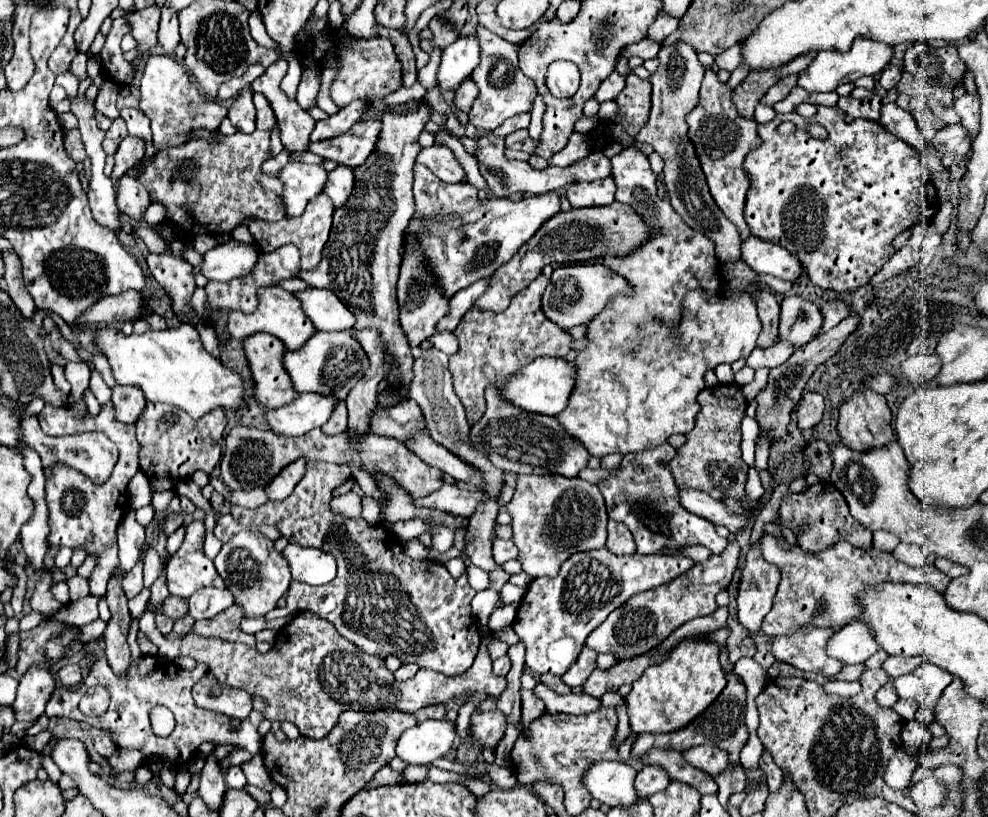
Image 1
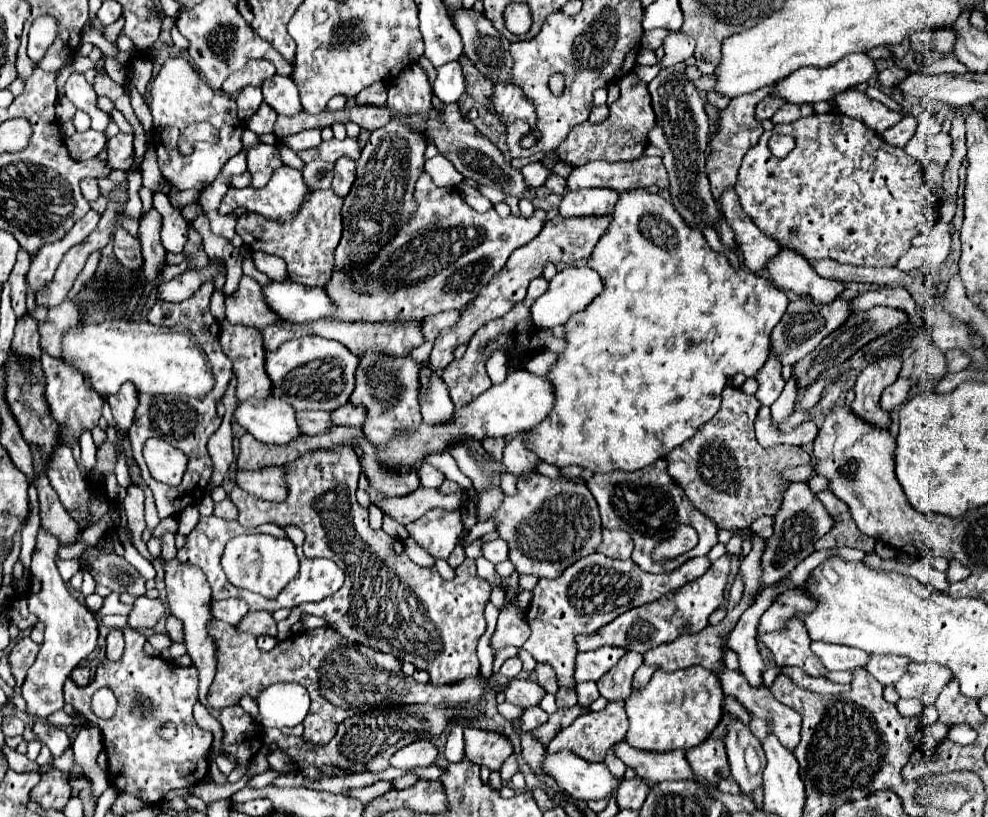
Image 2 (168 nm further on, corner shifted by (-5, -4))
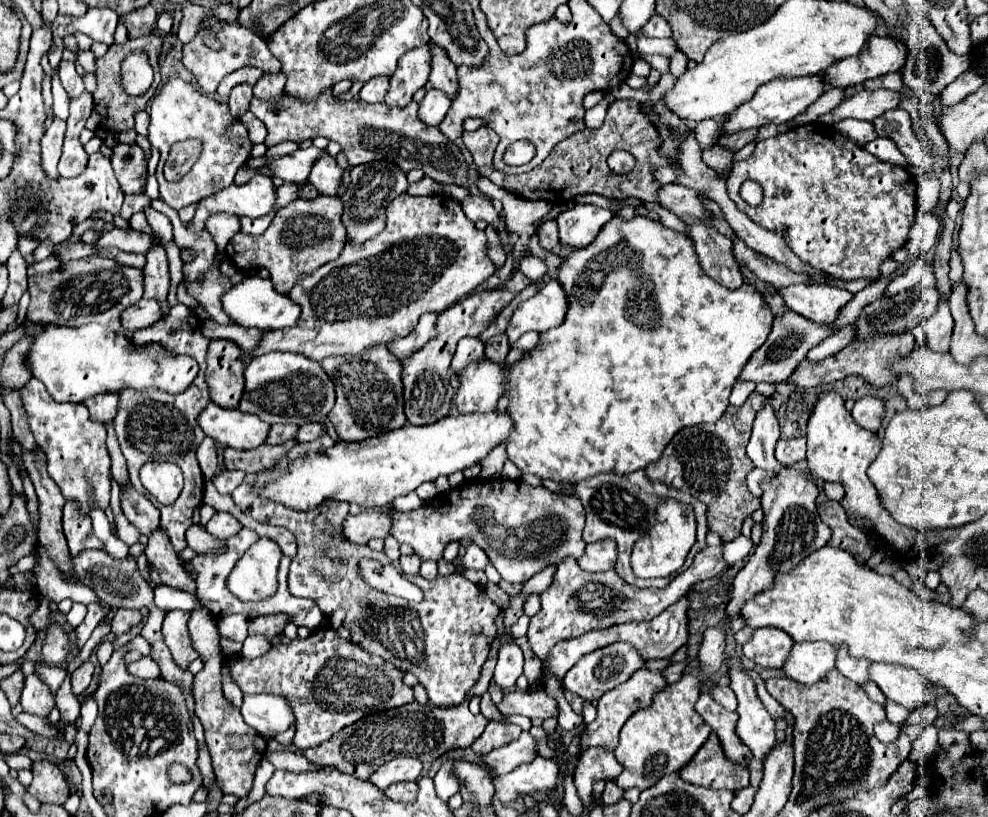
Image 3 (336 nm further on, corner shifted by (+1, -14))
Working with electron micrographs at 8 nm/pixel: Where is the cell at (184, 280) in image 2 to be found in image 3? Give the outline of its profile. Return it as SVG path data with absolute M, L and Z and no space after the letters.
M142 298L142 302L138 302L136 306L128 306L128 310L124 310L122 324L128 330L138 330L138 328L146 328L146 326L158 322L160 318L162 318L160 302Z

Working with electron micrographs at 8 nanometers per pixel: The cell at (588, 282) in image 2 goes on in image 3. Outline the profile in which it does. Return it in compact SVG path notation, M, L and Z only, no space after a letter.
M550 280L534 298L522 302L506 330L508 342L516 342L526 332L542 332L560 326L568 312L568 296L558 280Z

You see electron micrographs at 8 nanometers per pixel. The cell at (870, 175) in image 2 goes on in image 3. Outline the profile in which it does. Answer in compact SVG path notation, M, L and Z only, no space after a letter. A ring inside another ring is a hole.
M796 126L786 134L758 142L756 150L746 160L734 164L730 178L734 178L734 184L726 188L738 210L744 210L744 214L748 214L758 226L782 232L790 250L800 260L840 280L878 280L880 264L892 258L892 254L908 242L912 222L916 220L918 186L914 176L906 168L880 162L866 148L856 146L850 138L824 126ZM742 178L754 180L762 186L764 200L760 206L750 206L742 200L740 186L746 182Z

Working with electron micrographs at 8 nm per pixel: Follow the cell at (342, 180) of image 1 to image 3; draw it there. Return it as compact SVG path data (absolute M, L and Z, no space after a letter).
M322 156L312 166L308 180L316 186L316 190L320 194L336 196L338 188L342 186L342 168L336 164L336 160L332 156Z

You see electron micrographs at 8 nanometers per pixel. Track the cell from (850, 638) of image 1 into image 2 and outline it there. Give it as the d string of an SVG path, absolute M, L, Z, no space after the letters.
M812 642L810 650L822 660L826 670L852 670L866 664L868 652L860 648L850 648L842 644L826 644L826 642Z

